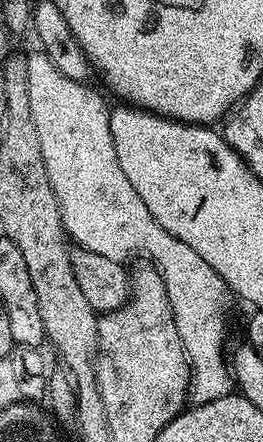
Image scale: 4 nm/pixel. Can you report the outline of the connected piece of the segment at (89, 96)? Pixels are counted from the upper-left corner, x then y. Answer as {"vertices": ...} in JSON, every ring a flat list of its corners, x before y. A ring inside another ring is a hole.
{"vertices":[[34,50,31,54,28,53,27,82,31,94,31,114,35,114,35,130,39,130,39,146,43,146,47,178,51,182,51,190,55,190,57,204,61,207,61,220,65,223,66,237,78,247,91,250,91,254,103,254,103,258,129,262,134,252,135,255,141,256,137,258,144,258,152,264,161,276,161,281,167,286,167,298,171,302,171,314,175,314,175,330,179,330,179,338,183,338,183,346,189,359,189,400,193,404,206,404,207,402,215,402,215,398,230,395,234,391,235,381,230,361,227,359,227,348,225,352,225,339,229,336,229,300,231,301,229,287,223,282,223,278,219,278,219,274,215,274,215,270,211,270,211,266,207,266,207,262,203,262,203,258,199,258,199,254,195,254,195,250,191,250,191,246,186,246,185,243,179,242,179,238,167,234,167,230,163,230,163,226,159,226,159,222,155,222,155,218,151,218,151,210,147,210,147,206,143,206,143,198,139,198,139,194,135,194,131,182,127,182,127,177,124,176,123,170,119,166,119,158,115,158,115,142,111,142,111,126,109,125,110,109,105,108,104,98,99,93,92,92,88,88,90,86,88,83,67,78,67,74,63,74,59,70,59,66,55,66,55,62,51,62,48,54,40,50]]}

